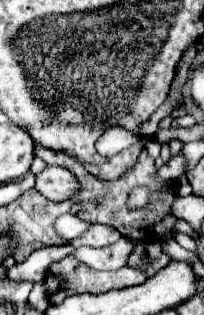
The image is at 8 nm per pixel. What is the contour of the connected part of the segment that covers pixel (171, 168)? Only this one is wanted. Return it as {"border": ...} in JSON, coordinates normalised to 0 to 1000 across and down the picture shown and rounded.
{"border":[[[892,489],[833,502],[833,514],[804,521],[794,533],[775,533],[775,546],[765,546],[765,559],[804,565],[804,571],[873,571],[892,552],[902,552],[902,502],[892,502]]]}

